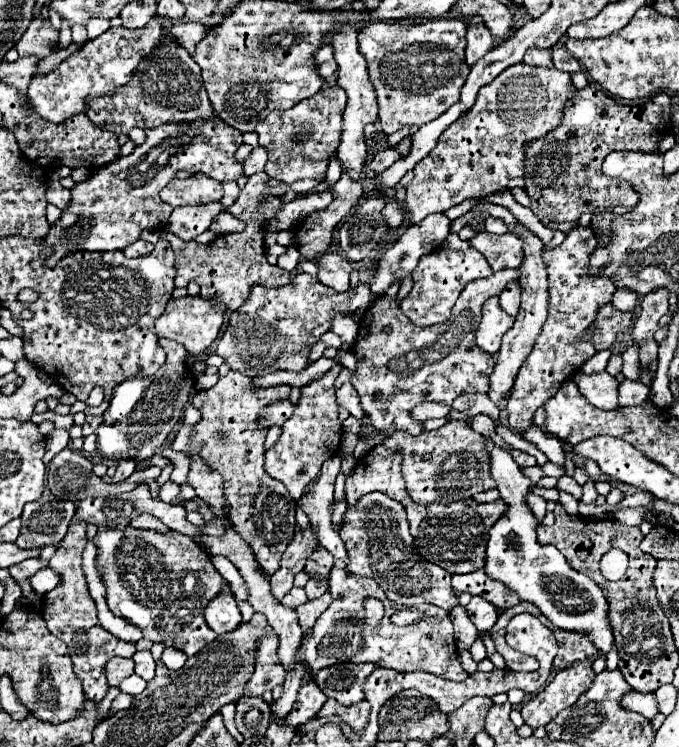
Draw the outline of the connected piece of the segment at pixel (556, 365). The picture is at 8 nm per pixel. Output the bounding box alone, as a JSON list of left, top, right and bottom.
[507,227,617,433]

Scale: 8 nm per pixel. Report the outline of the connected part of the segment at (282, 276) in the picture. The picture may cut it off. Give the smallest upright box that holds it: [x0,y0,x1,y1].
[163,173,291,311]

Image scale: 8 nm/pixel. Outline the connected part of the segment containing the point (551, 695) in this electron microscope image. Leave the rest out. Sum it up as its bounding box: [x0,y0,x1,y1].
[521,661,593,729]

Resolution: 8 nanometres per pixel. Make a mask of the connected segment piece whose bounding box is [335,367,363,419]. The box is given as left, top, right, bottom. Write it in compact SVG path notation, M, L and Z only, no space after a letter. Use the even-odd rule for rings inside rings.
M347 367L341 369L341 373L335 381L335 389L337 389L339 407L345 407L357 419L363 419L363 409L359 405L359 395L355 393L355 387L351 385L351 371Z

